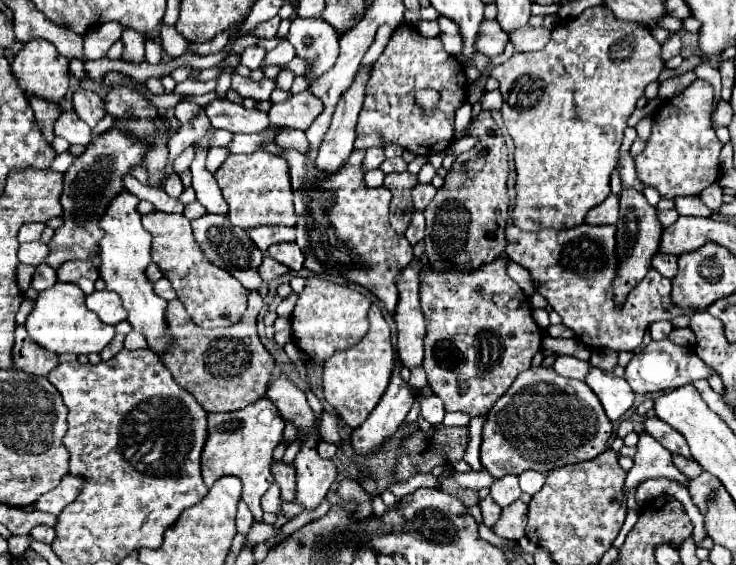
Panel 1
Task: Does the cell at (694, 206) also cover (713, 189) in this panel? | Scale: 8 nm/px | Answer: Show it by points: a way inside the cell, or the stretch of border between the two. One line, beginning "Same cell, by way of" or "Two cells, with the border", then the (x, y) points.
Two cells, with the border (698, 196), (698, 198), (700, 198), (700, 200), (708, 208), (712, 209), (712, 213), (715, 216)

